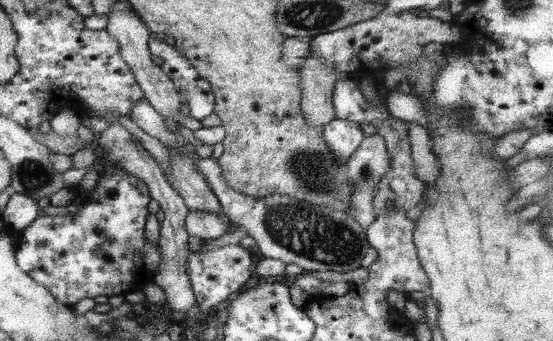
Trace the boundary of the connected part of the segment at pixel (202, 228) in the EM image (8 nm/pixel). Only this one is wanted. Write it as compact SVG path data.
M196 210L189 212L189 215L185 215L183 222L185 222L187 235L200 237L202 240L217 239L217 237L221 237L221 235L225 235L235 228L233 223L224 216Z

